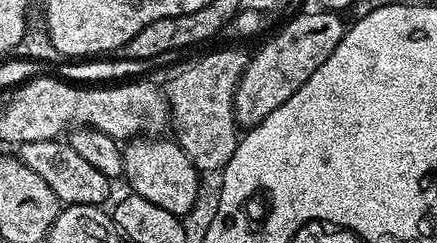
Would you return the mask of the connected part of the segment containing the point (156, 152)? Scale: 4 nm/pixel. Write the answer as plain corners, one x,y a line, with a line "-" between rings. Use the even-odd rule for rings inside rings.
136,137
122,148
123,175
134,194
169,209
169,213
183,217
186,211
195,207
195,198
199,195
199,179
195,166
180,149
179,144
164,137

